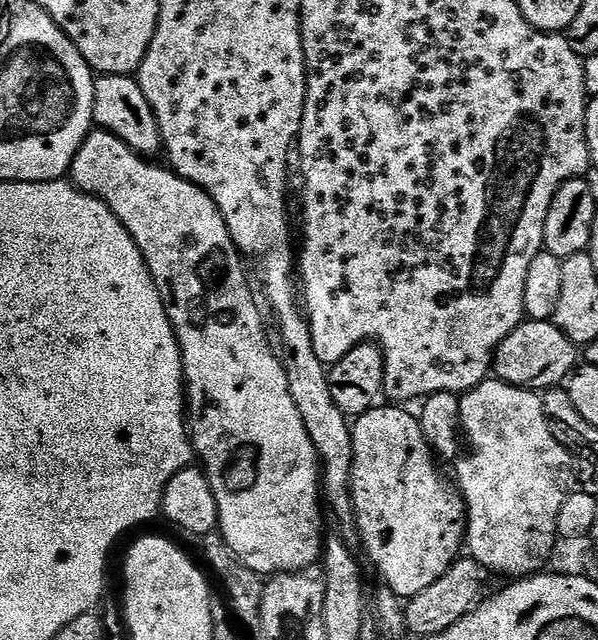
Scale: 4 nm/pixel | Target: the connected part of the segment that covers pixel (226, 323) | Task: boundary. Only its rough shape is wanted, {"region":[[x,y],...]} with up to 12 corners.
{"region":[[92,130],[183,354],[218,534],[261,577],[323,553],[321,464],[244,256],[200,187]]}

